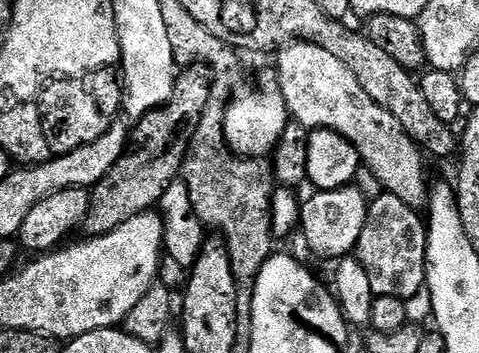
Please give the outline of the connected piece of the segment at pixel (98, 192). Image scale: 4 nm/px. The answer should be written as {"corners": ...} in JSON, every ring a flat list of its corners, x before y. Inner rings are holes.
{"corners":[[193,62,184,68,177,74,170,100,137,118,133,131,131,129,129,132,129,145,123,155,91,188,82,226,87,236,109,233,134,215,151,210,179,176,188,141,197,129,212,88,211,69,203,62]]}

